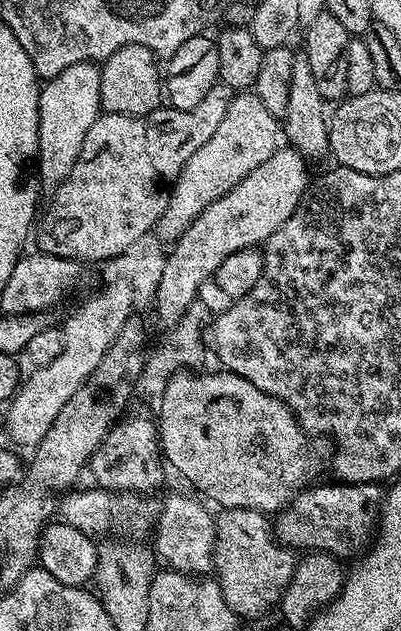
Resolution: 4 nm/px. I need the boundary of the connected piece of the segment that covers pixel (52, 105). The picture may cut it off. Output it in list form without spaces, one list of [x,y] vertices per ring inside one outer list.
[[[90,61],[74,63],[74,67],[66,67],[66,71],[43,82],[38,103],[38,153],[34,169],[45,190],[55,191],[80,162],[86,134],[102,116],[101,91],[100,65]]]

